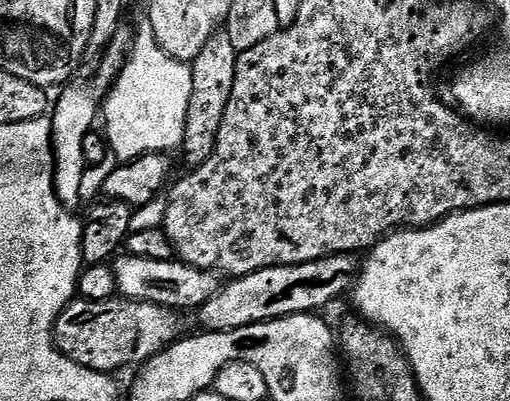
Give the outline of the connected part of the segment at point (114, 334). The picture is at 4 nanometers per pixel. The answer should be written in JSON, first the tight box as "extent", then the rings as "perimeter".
{"extent":[54,298,186,374],"perimeter":[[[77,298],[56,319],[54,339],[57,350],[66,358],[78,362],[78,366],[116,374],[119,373],[119,368],[124,368],[127,364],[143,366],[150,358],[158,355],[162,349],[170,347],[171,344],[181,339],[185,335],[186,329],[184,329],[184,320],[180,316],[183,315],[175,308],[158,306],[152,302],[142,302],[141,300],[113,298],[94,302]]]}

